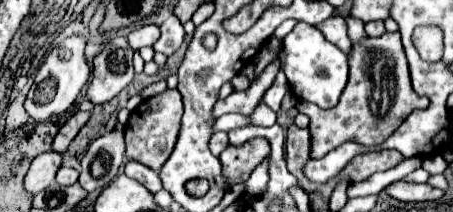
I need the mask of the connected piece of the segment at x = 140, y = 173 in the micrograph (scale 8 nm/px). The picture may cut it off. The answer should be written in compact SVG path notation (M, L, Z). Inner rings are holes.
M127 162L125 164L125 174L137 182L141 182L151 194L159 192L161 190L161 180L159 180L159 174L139 162Z

